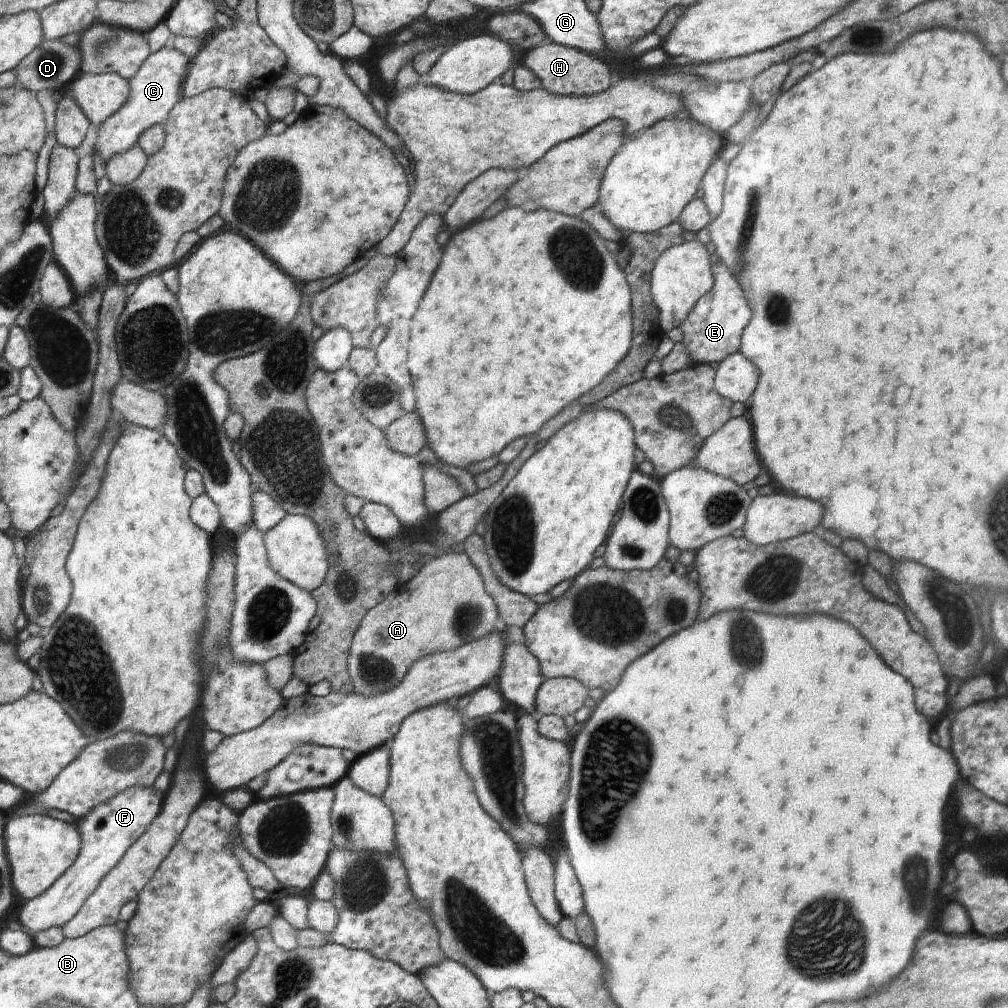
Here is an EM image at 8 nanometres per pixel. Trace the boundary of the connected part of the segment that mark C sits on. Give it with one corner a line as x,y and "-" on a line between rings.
167,45
151,53
150,58
139,68
138,74
130,79
131,98
111,118
100,124
94,153
101,154
106,162
136,146
147,128
163,123
180,100
180,90
183,90
182,80
186,78
186,72
188,72
188,58
179,49

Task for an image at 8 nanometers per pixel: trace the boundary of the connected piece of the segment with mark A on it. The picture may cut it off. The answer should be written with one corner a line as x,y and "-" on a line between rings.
448,550
440,557
429,557
408,582
398,583
387,598
371,608
355,630
346,660
353,692
363,697
388,692
400,684
418,659
430,653
453,651
466,643
483,639
498,629
499,624
495,600
486,592
481,574
466,553

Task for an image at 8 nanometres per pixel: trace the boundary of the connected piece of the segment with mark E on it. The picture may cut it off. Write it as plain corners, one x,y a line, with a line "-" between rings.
716,253
709,257
714,279
713,287
696,301
680,326
683,332
681,343
689,352
694,364
721,363
729,354
738,351
743,330
752,318
743,288
740,288
735,276

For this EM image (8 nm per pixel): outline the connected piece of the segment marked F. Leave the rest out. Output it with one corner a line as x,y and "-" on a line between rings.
132,787
131,790
119,792
106,803
100,803
90,814
78,820
76,823
81,847
74,864
48,890
18,908
18,921
28,928
28,934
34,936
50,927
62,928
74,918
86,900
98,890
102,880
122,862
126,852
150,829
150,824
158,818
165,801
164,792
154,788

